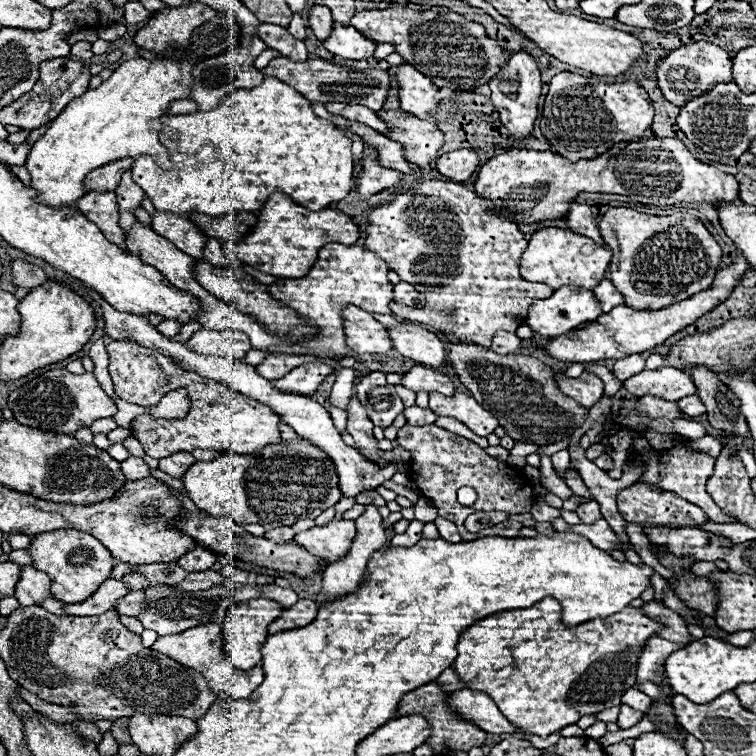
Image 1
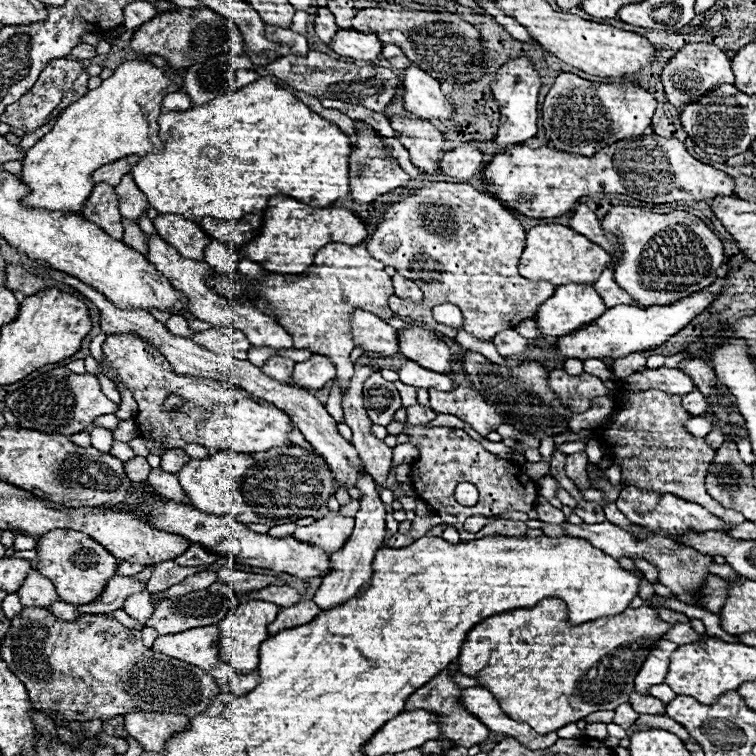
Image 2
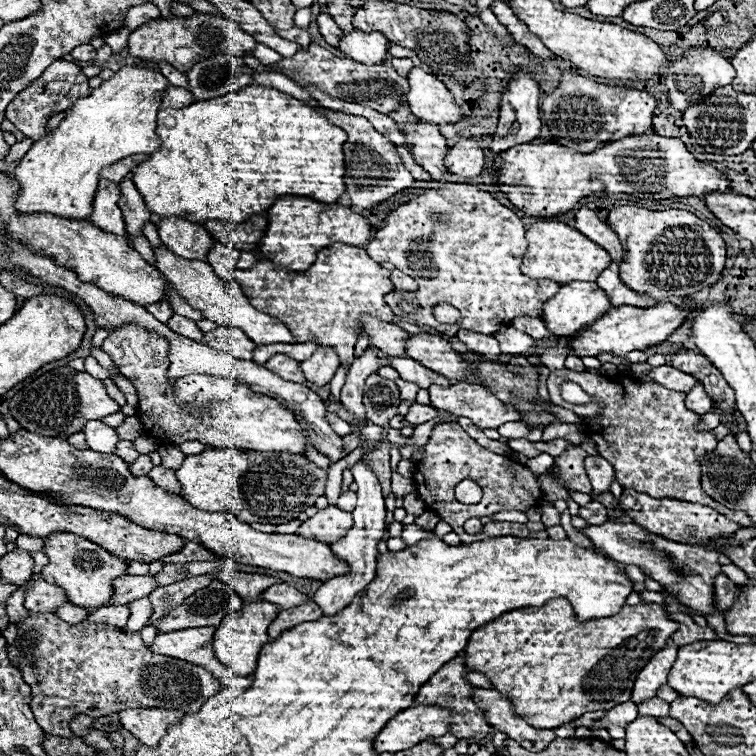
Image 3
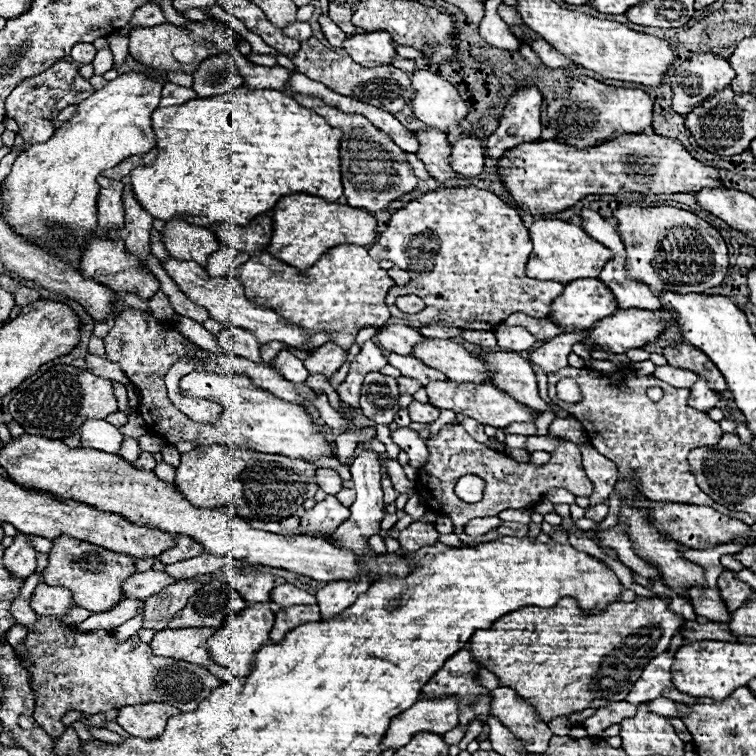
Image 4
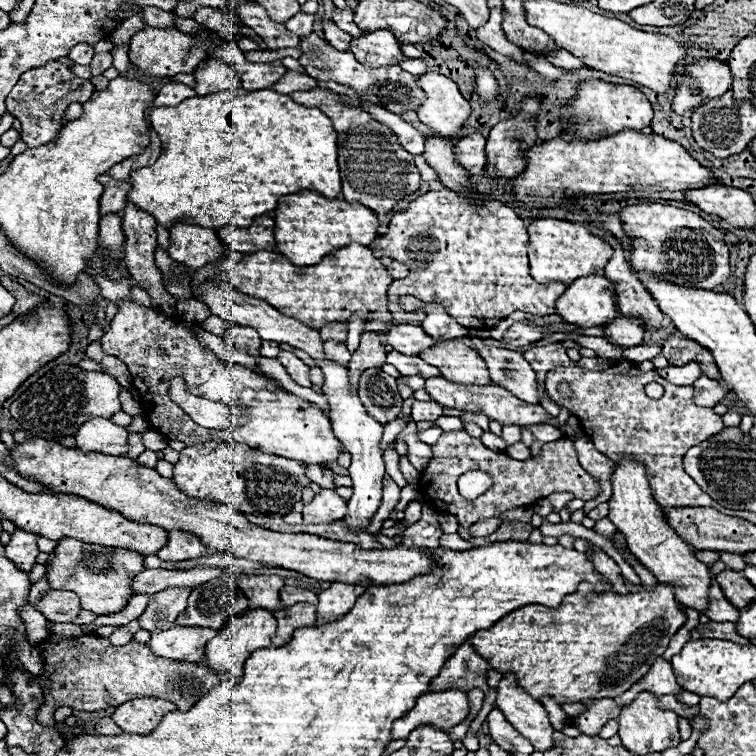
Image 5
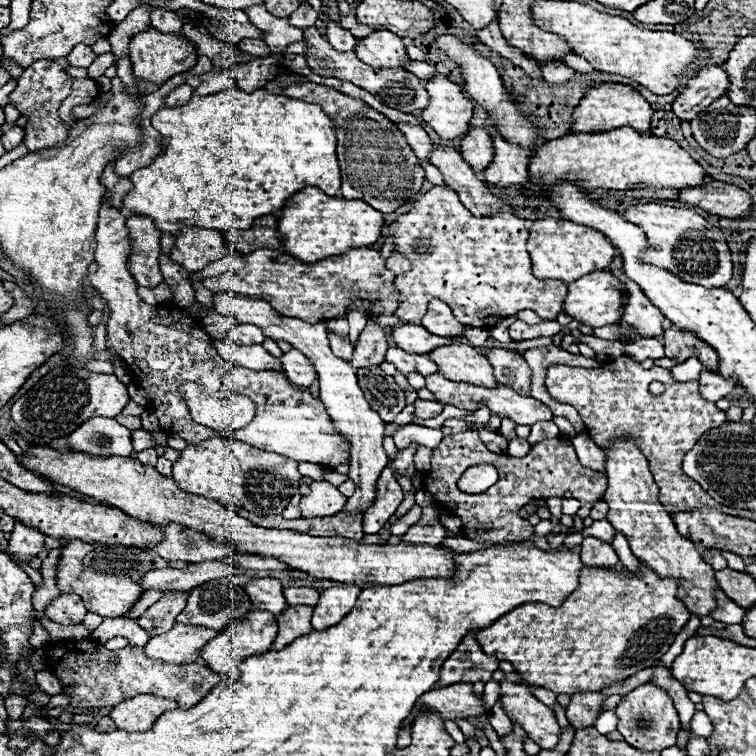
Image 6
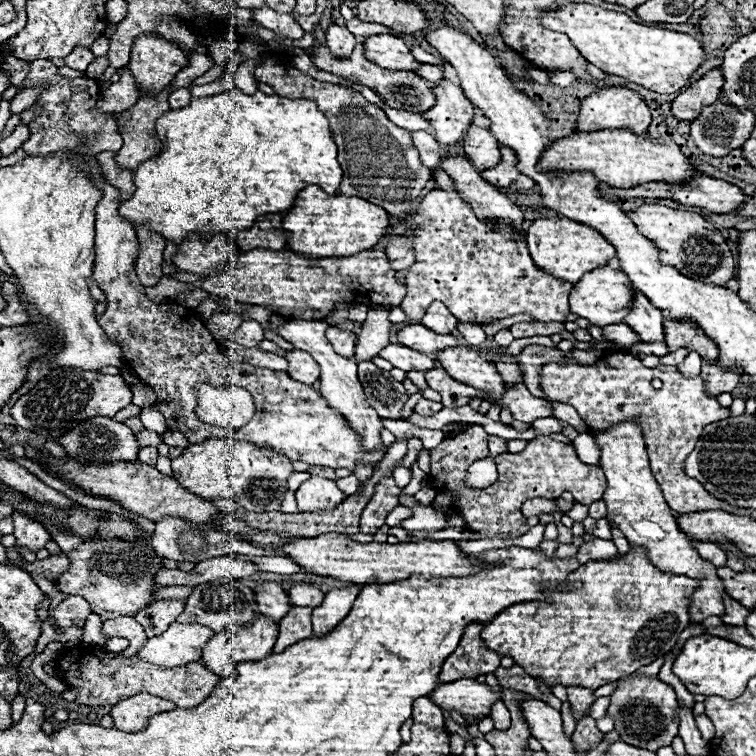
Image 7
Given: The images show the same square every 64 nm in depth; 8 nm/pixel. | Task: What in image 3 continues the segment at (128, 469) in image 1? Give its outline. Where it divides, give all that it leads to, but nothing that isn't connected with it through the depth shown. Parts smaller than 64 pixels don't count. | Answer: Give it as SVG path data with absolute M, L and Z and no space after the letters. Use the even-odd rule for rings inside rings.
M140 454L134 464L130 464L132 474L148 474L152 470L152 460L148 454Z

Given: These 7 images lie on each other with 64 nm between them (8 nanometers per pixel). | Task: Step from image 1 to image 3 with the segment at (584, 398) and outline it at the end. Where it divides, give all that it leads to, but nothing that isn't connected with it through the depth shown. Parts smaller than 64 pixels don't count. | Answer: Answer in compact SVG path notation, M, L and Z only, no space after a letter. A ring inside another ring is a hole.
M554 370L548 376L548 392L550 402L572 410L574 414L588 420L586 432L600 456L604 456L616 468L616 480L624 488L640 490L652 498L672 498L694 504L712 506L716 512L740 522L742 526L750 526L752 520L744 512L734 512L718 502L714 502L700 488L700 454L714 450L718 440L714 430L698 430L700 416L684 406L686 392L668 390L656 382L636 382L630 374L620 374L616 378L590 374L590 372L574 372L574 370ZM572 380L582 386L582 390L590 396L586 404L568 404L560 398L560 384Z

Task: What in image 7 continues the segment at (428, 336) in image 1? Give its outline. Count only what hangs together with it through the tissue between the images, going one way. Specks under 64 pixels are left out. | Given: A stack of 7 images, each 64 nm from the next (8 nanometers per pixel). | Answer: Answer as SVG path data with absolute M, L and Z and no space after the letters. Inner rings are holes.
M468 346L442 350L442 354L438 354L436 360L440 360L444 370L454 380L474 386L476 390L482 390L492 398L500 398L506 390L506 384L502 382L502 376L498 374L496 366Z

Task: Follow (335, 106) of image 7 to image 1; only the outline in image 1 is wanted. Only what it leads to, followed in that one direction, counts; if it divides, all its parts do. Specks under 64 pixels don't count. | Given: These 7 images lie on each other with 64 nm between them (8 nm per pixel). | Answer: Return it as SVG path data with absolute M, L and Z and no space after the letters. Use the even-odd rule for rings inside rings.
M368 144L364 146L360 164L362 164L362 172L356 178L356 192L358 192L360 198L370 198L370 196L398 184L404 178L402 172L384 168L378 162L378 152Z

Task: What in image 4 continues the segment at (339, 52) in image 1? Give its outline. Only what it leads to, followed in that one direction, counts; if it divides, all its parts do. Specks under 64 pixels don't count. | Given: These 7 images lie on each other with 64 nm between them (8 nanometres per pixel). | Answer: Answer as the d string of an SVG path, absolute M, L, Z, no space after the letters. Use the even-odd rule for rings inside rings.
M384 30L380 32L362 32L354 34L344 42L344 50L362 66L376 68L382 64L392 64L392 58L398 58L392 36Z

